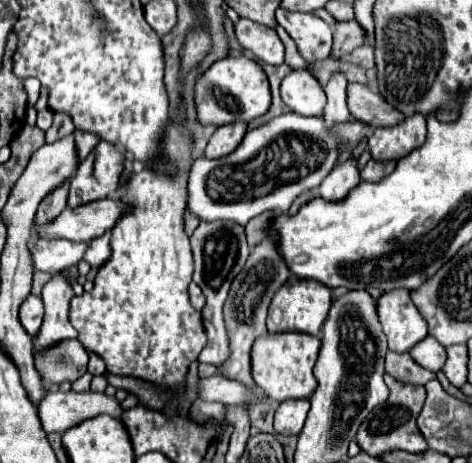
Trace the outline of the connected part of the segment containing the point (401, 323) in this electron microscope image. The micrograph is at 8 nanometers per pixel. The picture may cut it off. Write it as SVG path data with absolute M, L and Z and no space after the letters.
M408 289L386 291L378 299L378 317L392 351L408 353L428 335L428 325L412 303Z

